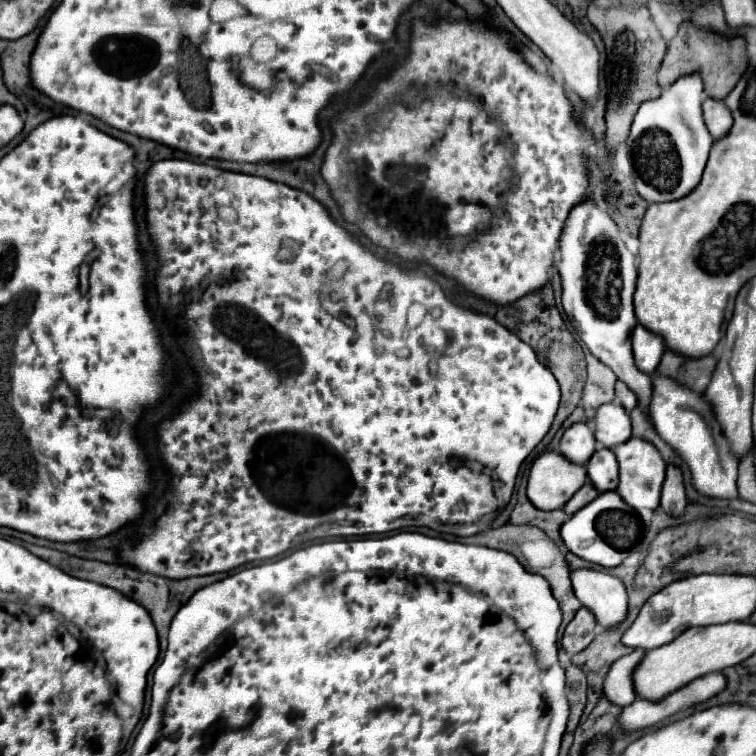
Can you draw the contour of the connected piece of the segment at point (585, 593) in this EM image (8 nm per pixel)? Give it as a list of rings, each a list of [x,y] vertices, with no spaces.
[[[574,570],[570,574],[576,598],[596,616],[600,630],[620,626],[628,616],[628,596],[620,578],[600,570]]]

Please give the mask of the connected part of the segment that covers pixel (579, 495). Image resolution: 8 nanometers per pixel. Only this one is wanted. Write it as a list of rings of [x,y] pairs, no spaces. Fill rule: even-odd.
[[[586,482],[586,484],[584,484],[568,502],[566,502],[564,512],[566,512],[568,516],[572,516],[574,512],[578,512],[578,510],[584,508],[586,504],[590,504],[596,496],[598,496],[598,492],[594,492],[594,486],[592,486],[590,482]]]

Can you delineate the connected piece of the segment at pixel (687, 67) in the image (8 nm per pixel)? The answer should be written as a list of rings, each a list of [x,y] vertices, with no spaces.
[[[682,24],[676,38],[672,40],[672,44],[668,48],[668,54],[664,56],[660,70],[658,70],[658,84],[662,88],[666,88],[666,86],[674,84],[674,80],[680,76],[698,74],[698,76],[702,76],[702,82],[704,82],[704,94],[714,100],[724,100],[728,96],[728,92],[732,92],[736,82],[740,80],[746,66],[748,66],[746,42],[742,38],[732,38],[732,42],[730,42],[728,38],[722,38],[714,32],[694,28],[692,24]]]

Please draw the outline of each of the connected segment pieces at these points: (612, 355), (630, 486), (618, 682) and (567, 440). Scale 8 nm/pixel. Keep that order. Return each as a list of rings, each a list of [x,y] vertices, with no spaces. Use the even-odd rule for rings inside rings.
[[[590,196],[588,200],[576,204],[572,212],[568,214],[568,220],[564,224],[562,236],[560,236],[560,262],[558,272],[562,278],[562,308],[566,316],[572,320],[572,326],[576,334],[582,338],[582,342],[588,346],[588,350],[608,364],[612,372],[638,396],[638,406],[644,410],[644,414],[650,418],[650,400],[652,400],[652,378],[644,372],[640,372],[632,358],[632,346],[630,346],[630,334],[632,328],[638,324],[634,316],[632,296],[638,280],[636,270],[636,256],[626,248],[624,240],[620,238],[618,224],[604,212],[596,200]]]
[[[630,438],[624,444],[620,444],[614,450],[614,454],[620,464],[620,484],[618,484],[616,492],[630,508],[634,508],[640,514],[650,516],[650,512],[658,510],[658,506],[660,506],[660,490],[662,490],[662,482],[666,476],[666,464],[664,464],[660,452],[642,438]]]
[[[634,650],[622,658],[618,658],[606,678],[604,678],[604,696],[616,704],[616,706],[628,706],[632,700],[636,700],[636,688],[634,688],[634,670],[638,668],[640,660],[646,656],[646,650]]]
[[[588,424],[570,426],[560,440],[560,454],[574,464],[586,464],[596,450],[594,432]]]

